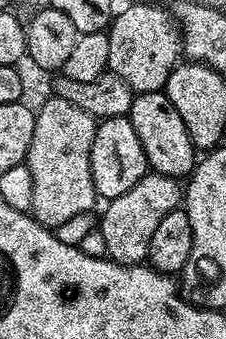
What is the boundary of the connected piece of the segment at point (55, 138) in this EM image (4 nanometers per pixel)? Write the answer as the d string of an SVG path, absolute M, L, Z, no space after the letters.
M50 96L41 107L38 105L35 113L35 136L27 159L33 182L31 213L42 226L56 228L63 220L71 220L71 216L90 213L93 207L89 206L99 202L91 180L91 144L95 140L98 119L71 104L71 100L56 96Z

